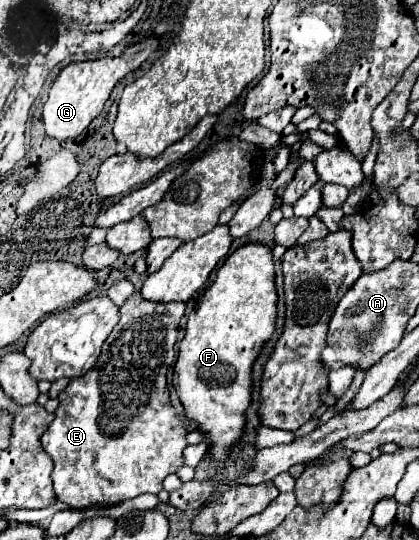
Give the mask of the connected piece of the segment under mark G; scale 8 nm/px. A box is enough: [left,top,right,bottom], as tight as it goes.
[43,38,159,140]

